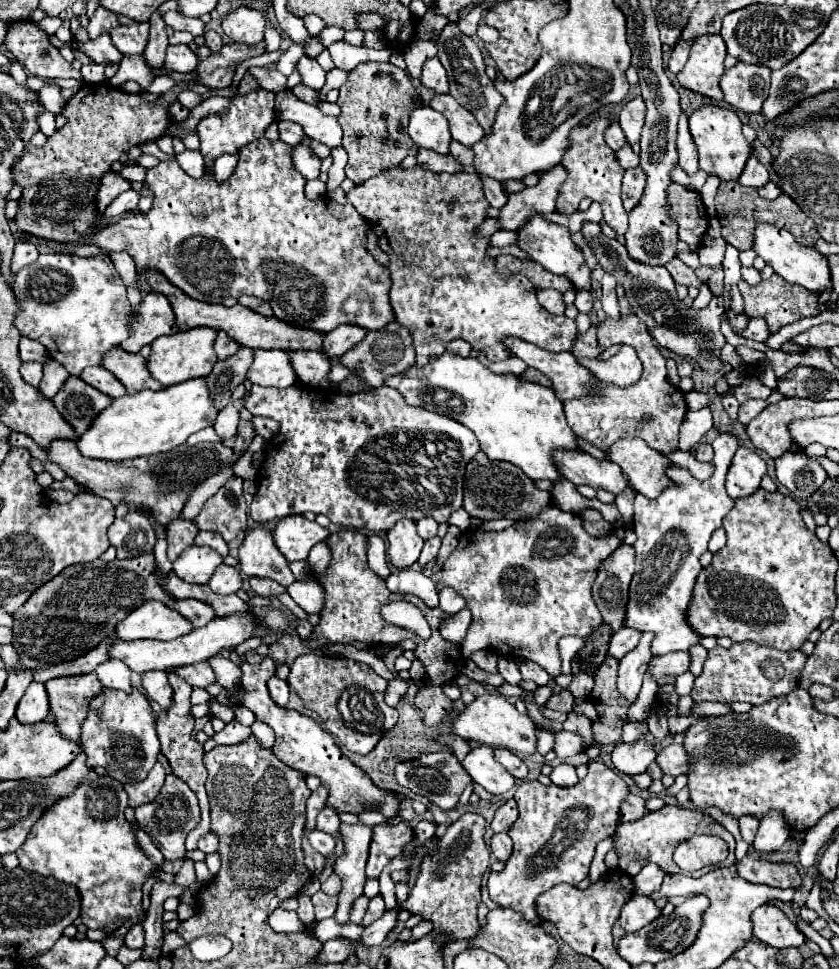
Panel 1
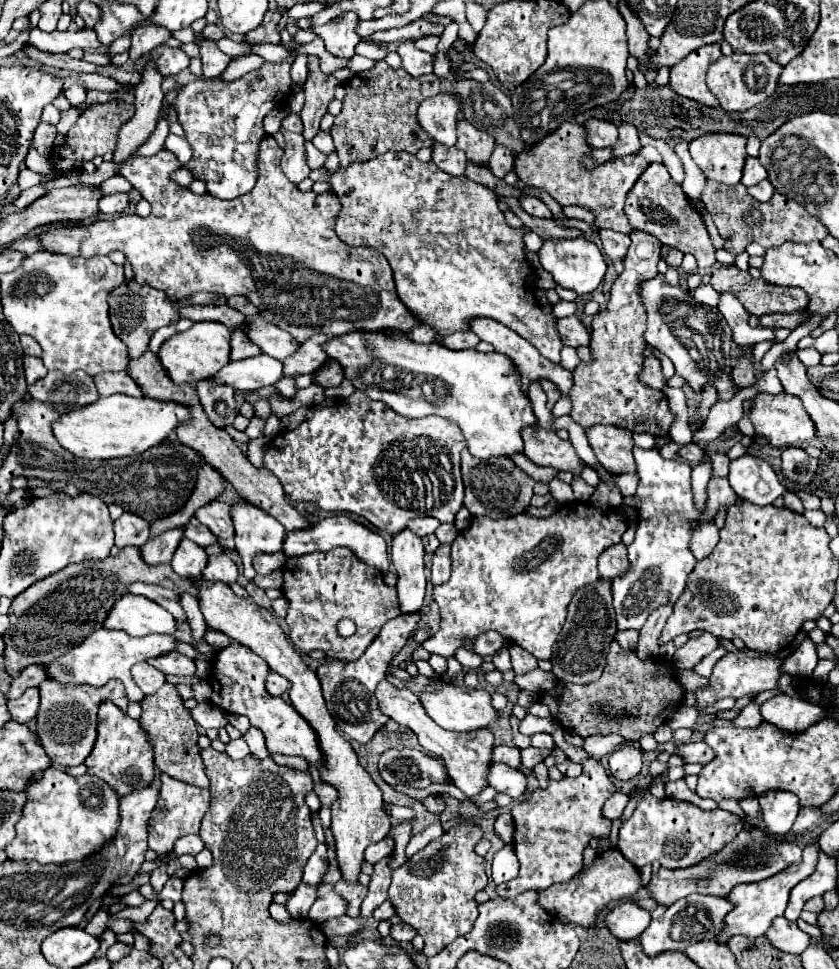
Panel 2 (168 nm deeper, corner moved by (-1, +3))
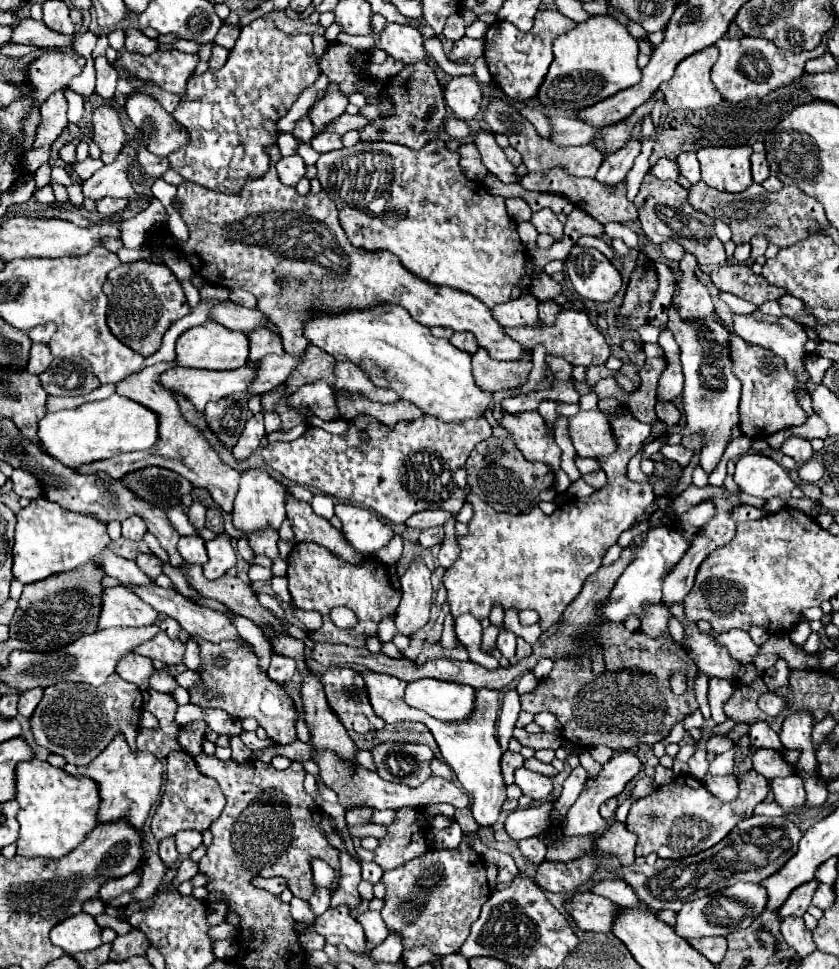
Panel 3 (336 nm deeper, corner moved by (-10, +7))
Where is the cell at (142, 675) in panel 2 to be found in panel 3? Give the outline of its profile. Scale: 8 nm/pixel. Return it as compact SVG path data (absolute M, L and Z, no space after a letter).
M139 654L125 656L119 662L119 668L117 668L117 674L121 678L137 684L139 690L149 690L149 678L151 678L153 672L155 672L153 662L145 656L139 656Z

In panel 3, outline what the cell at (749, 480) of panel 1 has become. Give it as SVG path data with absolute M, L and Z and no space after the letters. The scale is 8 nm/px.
M745 454L737 460L735 482L741 492L769 500L779 496L783 500L791 498L791 490L795 482L789 478L787 470L783 470L773 458L765 454Z

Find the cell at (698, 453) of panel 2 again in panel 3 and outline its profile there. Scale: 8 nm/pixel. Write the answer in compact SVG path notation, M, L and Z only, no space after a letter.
M665 444L665 446L661 448L661 452L665 454L667 460L675 460L675 462L679 462L681 466L687 466L687 464L691 462L691 458L693 458L693 452L691 452L689 448L681 446L681 444L677 444L677 446Z

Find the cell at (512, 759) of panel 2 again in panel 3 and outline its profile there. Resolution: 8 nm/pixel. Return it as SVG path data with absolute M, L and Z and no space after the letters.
M507 750L503 754L503 764L501 764L501 770L503 770L503 776L505 776L505 784L513 784L513 772L519 766L523 766L523 756L519 752Z

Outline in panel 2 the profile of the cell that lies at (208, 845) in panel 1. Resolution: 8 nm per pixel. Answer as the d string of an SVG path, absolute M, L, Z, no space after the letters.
M190 834L190 836L182 836L180 840L176 840L174 844L174 854L182 856L182 854L192 854L196 856L200 850L204 848L204 842L198 834Z

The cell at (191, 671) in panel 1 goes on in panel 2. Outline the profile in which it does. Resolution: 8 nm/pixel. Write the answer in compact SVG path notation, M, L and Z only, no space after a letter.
M170 652L170 656L156 656L154 660L148 660L148 664L152 664L164 674L176 674L176 676L194 676L196 672L194 660L178 652Z

